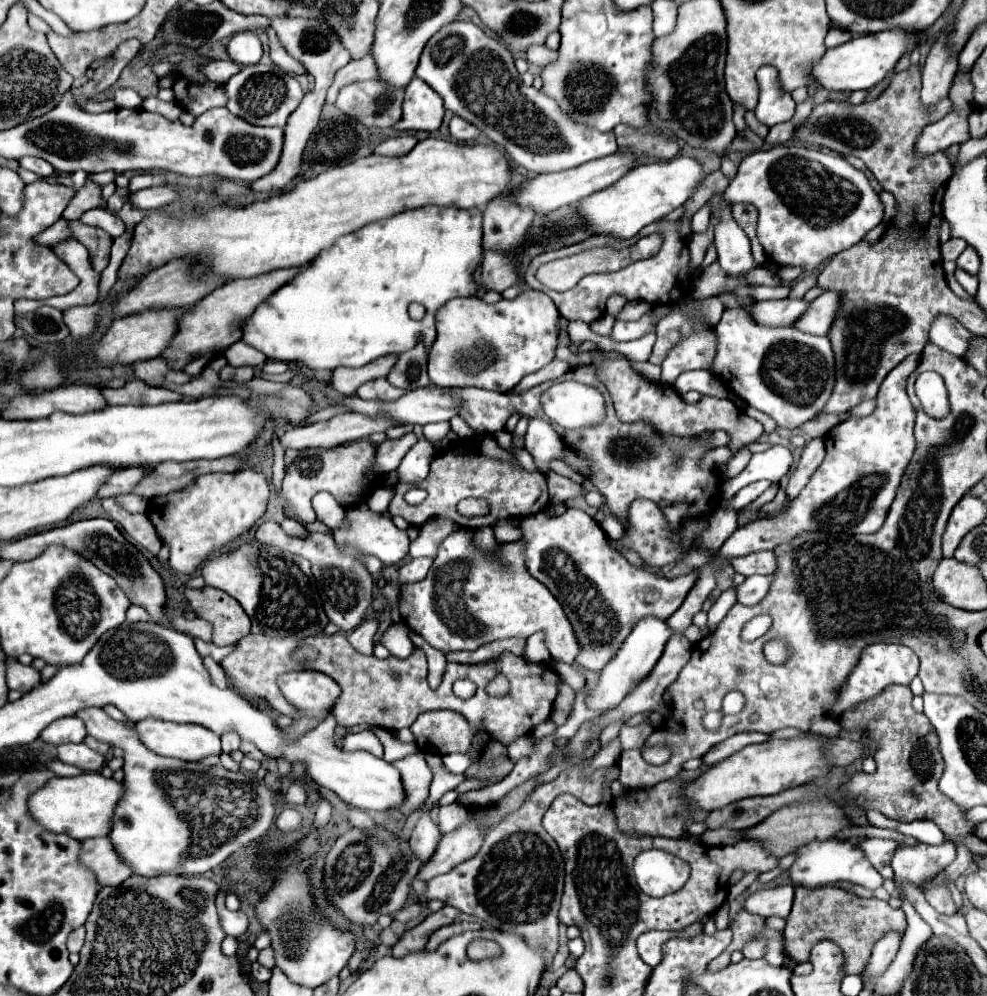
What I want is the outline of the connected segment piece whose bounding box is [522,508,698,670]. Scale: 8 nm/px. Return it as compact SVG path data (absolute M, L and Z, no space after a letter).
M568 508L556 518L546 516L544 512L524 518L522 542L526 570L562 604L582 646L576 664L588 670L602 670L640 618L652 614L668 620L682 606L690 588L698 580L698 572L668 580L646 568L632 566L610 546L606 532L594 518L576 508Z

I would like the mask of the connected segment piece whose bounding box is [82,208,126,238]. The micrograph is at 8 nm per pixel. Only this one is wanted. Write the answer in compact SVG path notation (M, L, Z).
M94 208L94 210L86 212L82 216L82 222L106 230L112 238L118 238L118 236L122 236L126 232L124 222L116 214L110 214L108 210L100 210L100 208Z

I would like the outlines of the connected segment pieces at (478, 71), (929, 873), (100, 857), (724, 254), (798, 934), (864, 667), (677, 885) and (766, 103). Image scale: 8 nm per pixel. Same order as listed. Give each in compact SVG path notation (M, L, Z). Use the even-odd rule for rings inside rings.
M452 22L452 26L444 26L444 30L434 34L420 56L416 76L422 78L428 86L432 86L442 96L444 106L448 110L452 110L456 116L462 116L464 120L478 126L480 132L484 132L494 144L504 146L508 150L508 156L518 166L524 166L530 172L540 174L540 172L566 170L566 168L580 166L584 162L616 152L614 132L598 132L596 128L574 122L570 116L566 116L560 110L556 100L548 98L546 94L538 92L532 86L524 86L514 66L514 58L506 50L506 46L486 36L472 22Z
M952 842L930 846L920 844L916 848L898 846L892 856L892 868L898 882L912 882L920 886L924 880L938 874L938 866L948 866L956 858L956 846Z
M108 836L86 840L80 860L84 860L90 870L96 870L100 886L120 886L126 878L132 876L132 868L120 858Z
M720 196L712 198L712 214L720 216L720 224L716 226L716 250L718 250L718 264L730 276L744 276L754 268L760 268L750 252L748 236L742 228L734 222L730 206L722 204Z
M798 886L796 892L798 896L794 898L792 914L788 916L788 924L784 928L786 954L796 962L808 962L814 944L820 940L832 940L846 956L846 974L862 974L870 960L872 946L890 930L902 932L906 928L904 910L894 910L888 902L878 898L860 898L836 886L822 886L816 890Z
M870 644L862 650L860 654L860 662L856 664L856 668L852 670L852 674L848 676L848 680L842 684L840 694L836 696L836 702L830 706L828 714L832 718L840 718L844 712L856 708L860 702L866 702L874 696L878 696L884 688L892 686L892 684L910 684L914 680L914 676L918 674L918 656L902 644Z
M648 850L638 854L634 874L640 890L654 898L678 892L686 882L684 860L666 850Z
M770 66L758 70L758 84L760 84L760 100L756 106L756 118L766 126L776 126L788 122L794 116L796 102L790 92L782 90L778 82L778 72Z

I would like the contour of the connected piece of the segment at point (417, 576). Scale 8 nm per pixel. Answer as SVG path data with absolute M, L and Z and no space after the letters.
M418 558L418 560L412 560L408 562L406 566L402 566L398 572L400 572L400 578L398 582L400 584L408 584L408 582L418 582L418 580L424 580L428 570L432 566L432 560L430 558Z

